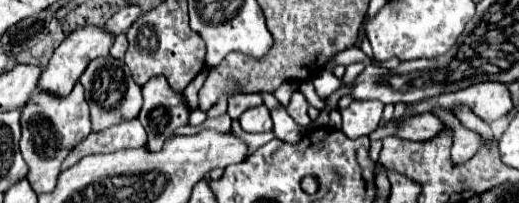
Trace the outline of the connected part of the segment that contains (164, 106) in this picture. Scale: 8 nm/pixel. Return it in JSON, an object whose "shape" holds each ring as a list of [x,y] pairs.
{"shape":[[[155,76],[143,86],[143,100],[139,122],[149,136],[145,148],[157,152],[179,126],[189,124],[189,108],[185,98],[173,92],[163,76]]]}

